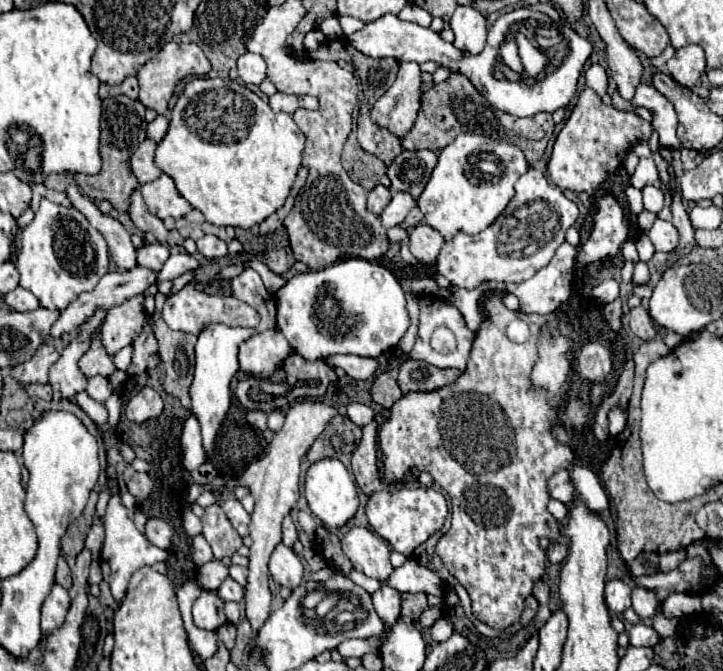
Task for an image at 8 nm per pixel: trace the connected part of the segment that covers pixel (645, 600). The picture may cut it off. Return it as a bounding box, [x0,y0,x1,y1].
[632,586,660,620]

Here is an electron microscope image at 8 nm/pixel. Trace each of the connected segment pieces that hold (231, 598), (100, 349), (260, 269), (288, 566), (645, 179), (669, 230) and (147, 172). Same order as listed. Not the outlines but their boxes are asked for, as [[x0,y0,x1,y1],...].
[[218,578,244,602],[80,336,116,376],[244,260,286,293],[270,544,304,590],[630,142,660,188],[648,218,678,252],[130,138,162,184]]

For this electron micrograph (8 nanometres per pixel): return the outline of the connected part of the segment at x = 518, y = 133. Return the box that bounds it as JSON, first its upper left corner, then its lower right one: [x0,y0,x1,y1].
[400,72,554,166]

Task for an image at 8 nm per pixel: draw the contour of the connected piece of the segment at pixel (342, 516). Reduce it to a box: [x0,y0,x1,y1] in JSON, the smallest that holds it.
[304,458,358,528]

